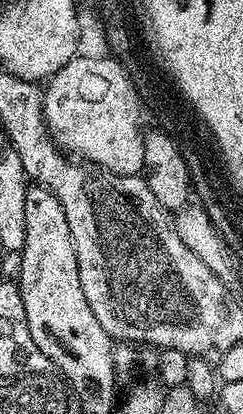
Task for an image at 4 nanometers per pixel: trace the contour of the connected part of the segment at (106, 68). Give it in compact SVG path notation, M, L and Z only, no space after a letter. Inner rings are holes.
M77 54L68 64L61 66L46 81L43 93L43 117L47 123L47 132L51 140L64 153L78 158L88 164L96 164L117 174L137 176L144 171L143 145L144 129L139 129L139 108L141 96L135 93L137 84L133 81L130 71L110 54L104 56L83 56Z

